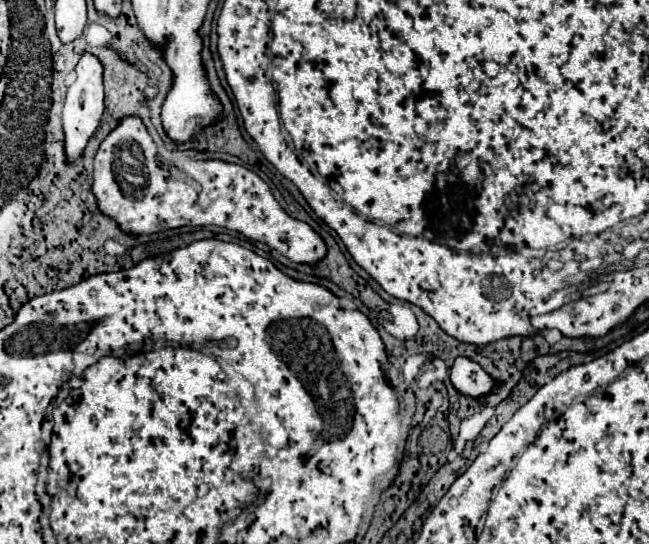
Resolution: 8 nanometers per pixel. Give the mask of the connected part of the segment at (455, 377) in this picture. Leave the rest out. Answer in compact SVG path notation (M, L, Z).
M469 358L455 360L451 368L451 382L459 394L471 398L483 398L489 392L493 392L495 386L499 386L499 382L493 376L489 376L477 362Z

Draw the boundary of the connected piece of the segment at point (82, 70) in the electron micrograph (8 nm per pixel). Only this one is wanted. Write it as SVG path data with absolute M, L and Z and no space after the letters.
M83 52L83 56L77 62L75 72L77 72L77 78L69 86L67 96L65 96L65 106L63 106L65 152L67 152L69 162L75 162L83 154L83 148L87 146L87 140L97 130L101 114L103 114L103 64L91 52Z

